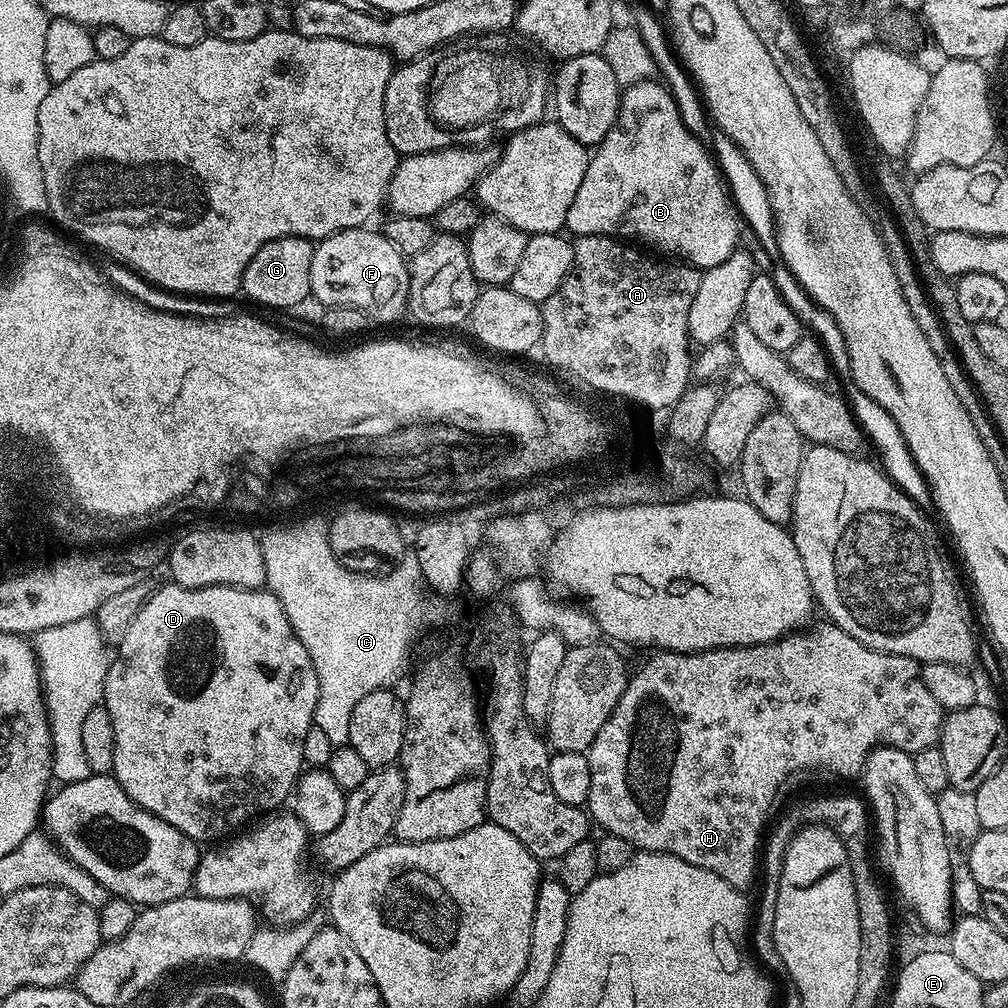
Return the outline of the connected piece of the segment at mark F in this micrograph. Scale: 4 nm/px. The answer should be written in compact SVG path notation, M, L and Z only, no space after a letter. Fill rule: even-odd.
M361 226L359 228L347 228L345 232L335 232L333 236L326 236L319 241L314 247L314 262L310 262L310 286L312 287L311 295L316 296L316 300L323 306L328 308L357 308L368 315L369 321L380 324L388 324L391 320L396 320L400 315L405 315L408 306L408 264L403 252L400 252L395 246L390 243L379 231L367 232L367 227Z

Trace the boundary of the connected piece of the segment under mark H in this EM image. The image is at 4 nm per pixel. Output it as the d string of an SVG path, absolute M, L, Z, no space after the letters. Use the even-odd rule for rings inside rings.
M823 622L824 624L816 624L813 628L808 628L805 632L802 630L793 631L791 634L785 634L778 640L772 640L768 644L749 644L747 648L708 648L704 652L669 652L667 650L657 651L656 656L652 656L637 672L633 671L628 677L628 685L622 694L622 698L618 702L618 706L614 706L614 710L594 738L594 742L587 750L588 765L590 766L590 794L588 795L588 803L586 811L593 821L596 820L604 827L603 831L609 836L617 836L618 838L626 838L626 842L630 842L633 849L643 850L645 852L665 852L668 856L677 856L682 858L682 862L690 862L694 866L702 866L706 870L716 872L718 878L722 878L726 882L730 882L730 886L741 890L748 890L752 884L752 879L758 876L758 857L762 852L762 833L765 831L764 823L768 820L768 811L772 808L772 803L776 800L776 791L784 784L787 776L792 776L795 772L804 772L807 768L817 768L820 772L833 772L836 776L848 780L851 776L859 777L864 770L864 764L868 760L869 754L876 748L881 746L885 748L897 748L909 754L918 750L926 750L933 747L939 741L940 727L944 725L945 709L938 706L938 702L934 702L934 697L930 695L930 690L926 690L926 686L920 677L920 664L911 660L909 656L895 656L889 652L879 652L873 648L868 648L862 642L858 642L850 634L843 632L838 625L831 622Z

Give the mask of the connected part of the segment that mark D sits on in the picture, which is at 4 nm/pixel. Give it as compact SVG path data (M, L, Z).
M168 582L165 588L157 587L140 607L138 614L130 622L130 630L126 630L126 638L122 638L118 645L117 652L120 653L117 656L115 653L108 666L102 704L108 709L110 722L114 722L114 766L111 775L116 777L122 790L126 790L126 794L135 804L170 822L170 826L182 830L182 834L192 840L216 842L235 833L244 826L239 824L246 823L251 816L256 816L259 812L268 814L279 809L276 807L293 795L298 777L305 767L306 730L314 726L316 704L319 703L320 696L319 682L310 654L306 654L306 646L302 646L302 642L296 637L283 612L283 606L272 591L226 588L223 584L213 584L210 588L183 588L180 584Z

